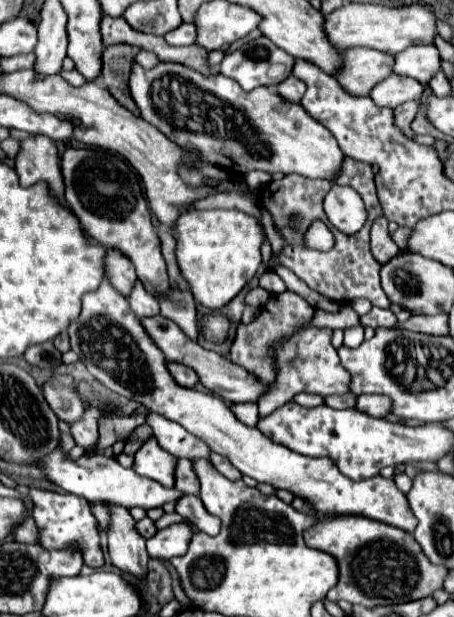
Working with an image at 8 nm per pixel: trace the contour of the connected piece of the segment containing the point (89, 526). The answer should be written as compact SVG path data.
M30 485L30 497L34 501L32 519L38 527L38 545L44 549L64 549L72 539L80 539L84 563L92 569L100 569L104 565L102 549L100 549L100 535L98 535L98 521L90 513L90 505L86 499L76 495L60 493L60 491L46 491L40 487Z

